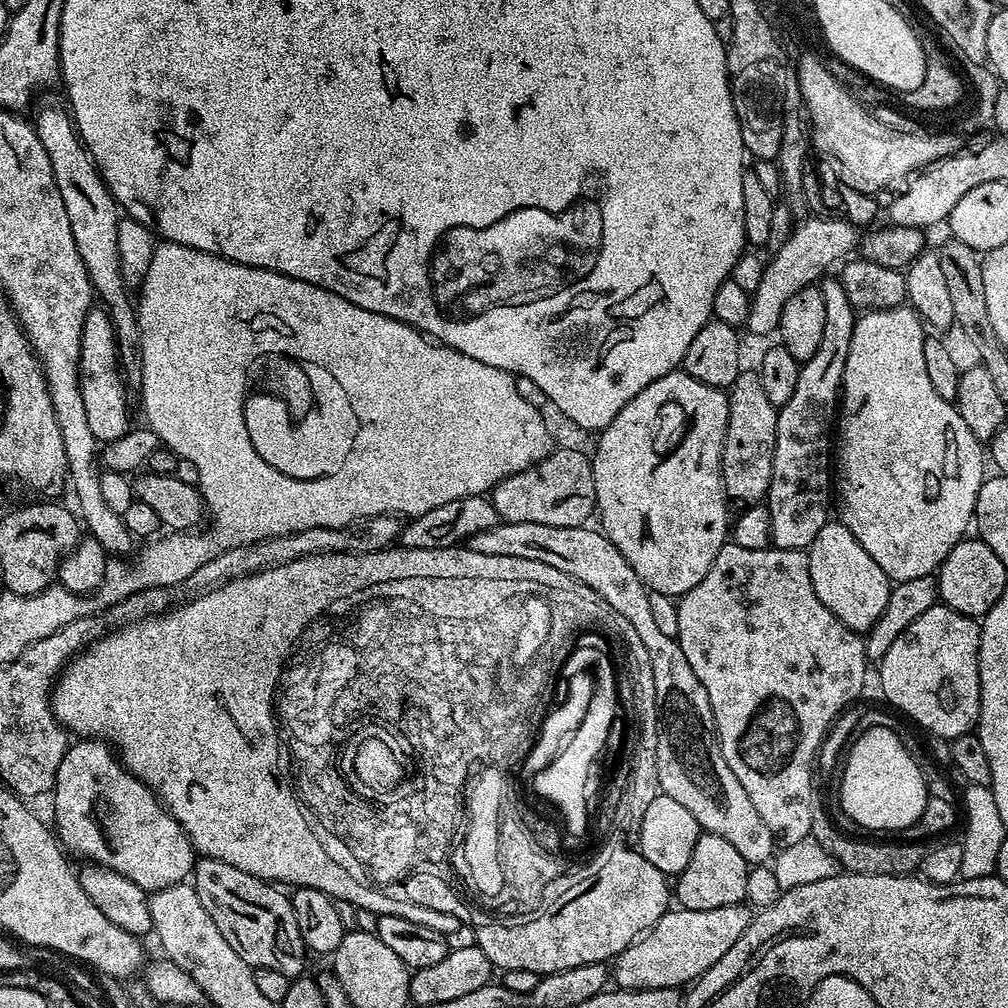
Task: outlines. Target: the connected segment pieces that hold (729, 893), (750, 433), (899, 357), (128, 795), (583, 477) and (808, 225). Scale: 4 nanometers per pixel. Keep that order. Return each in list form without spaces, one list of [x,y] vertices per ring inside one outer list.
[[[704,832],[694,846],[694,854],[690,854],[690,862],[686,862],[686,870],[682,870],[674,880],[674,900],[680,908],[686,910],[718,910],[718,906],[734,906],[745,903],[746,878],[749,865],[742,854],[726,838],[718,838],[718,834]]]
[[[742,370],[728,392],[728,426],[720,463],[724,491],[729,501],[744,500],[743,503],[749,505],[767,497],[772,477],[777,411],[770,398],[766,398],[759,371]]]
[[[901,306],[899,308],[887,308],[886,310],[874,310],[873,312],[864,312],[857,315],[856,325],[854,326],[854,338],[850,338],[850,354],[846,356],[846,370],[844,371],[844,386],[842,389],[842,407],[838,412],[838,447],[834,452],[834,492],[838,497],[838,512],[840,508],[839,523],[846,526],[846,530],[850,530],[850,534],[854,534],[854,538],[858,538],[858,542],[862,542],[862,550],[866,550],[866,554],[870,554],[870,558],[874,558],[874,562],[878,562],[878,566],[882,566],[882,570],[888,575],[889,581],[899,582],[909,580],[910,578],[922,578],[923,576],[933,575],[939,569],[943,560],[950,554],[950,550],[954,550],[954,546],[959,540],[965,539],[969,535],[970,529],[973,527],[975,514],[975,503],[978,502],[979,488],[983,486],[986,479],[984,472],[984,460],[986,464],[986,452],[982,449],[982,442],[978,438],[974,438],[974,434],[970,434],[970,430],[966,426],[966,422],[962,422],[962,414],[958,414],[955,403],[946,398],[941,398],[934,390],[934,385],[930,383],[930,377],[926,375],[926,358],[924,357],[924,338],[926,328],[920,319],[919,312],[911,306]]]
[[[80,738],[69,743],[62,763],[58,765],[56,786],[50,799],[52,812],[56,815],[56,839],[60,841],[65,853],[73,857],[85,856],[85,861],[114,870],[130,878],[130,882],[149,894],[185,883],[191,877],[198,853],[192,847],[188,835],[165,810],[160,797],[124,769],[123,763],[105,741],[99,738]]]
[[[557,447],[555,450],[549,452],[546,458],[542,458],[537,464],[531,464],[526,470],[522,470],[518,474],[510,474],[504,480],[500,480],[496,483],[495,488],[490,493],[490,499],[494,510],[498,510],[501,521],[513,524],[514,522],[542,522],[542,526],[574,526],[575,528],[587,525],[588,520],[593,519],[594,513],[596,512],[596,491],[594,490],[594,474],[592,473],[592,462],[589,453],[586,451],[579,452],[576,448],[560,448]]]
[[[816,214],[797,223],[787,242],[778,251],[771,253],[770,259],[764,265],[762,282],[758,290],[751,293],[752,309],[746,325],[747,331],[752,331],[756,336],[768,336],[771,332],[773,335],[780,327],[782,310],[786,302],[790,302],[791,296],[798,294],[798,290],[813,287],[825,275],[823,272],[827,268],[835,269],[841,261],[855,253],[852,252],[855,248],[857,251],[862,236],[861,233],[856,233],[857,225],[853,221],[820,215],[824,214]]]

